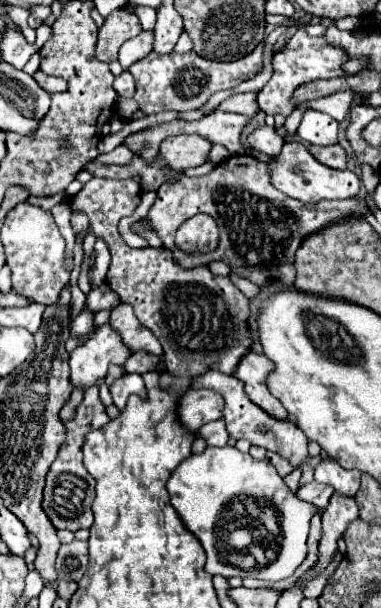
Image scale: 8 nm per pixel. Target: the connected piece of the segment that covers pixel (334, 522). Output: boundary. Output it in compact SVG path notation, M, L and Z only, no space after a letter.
M333 494L329 506L323 512L323 540L319 544L319 562L315 568L311 568L303 578L309 578L311 574L317 574L327 568L333 554L337 552L337 540L345 532L345 526L353 522L359 514L355 498L345 498L341 494Z

